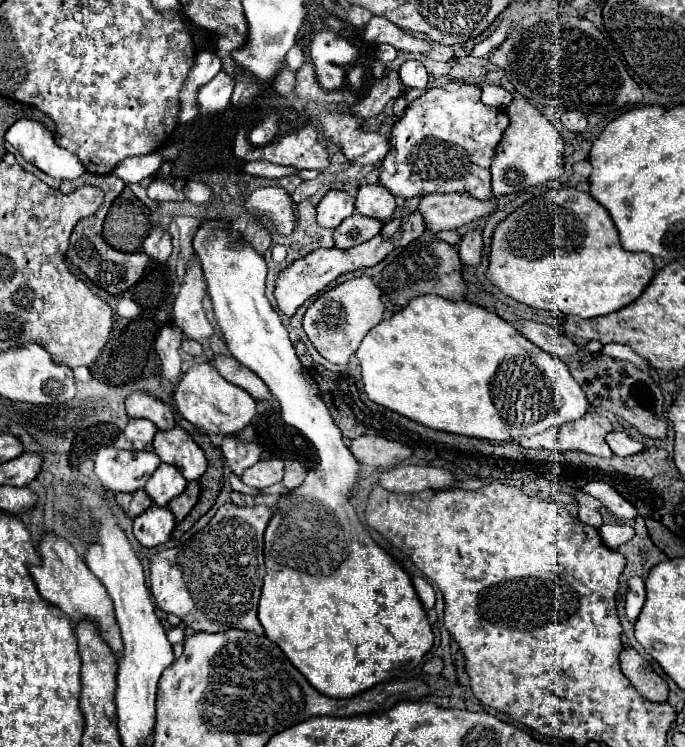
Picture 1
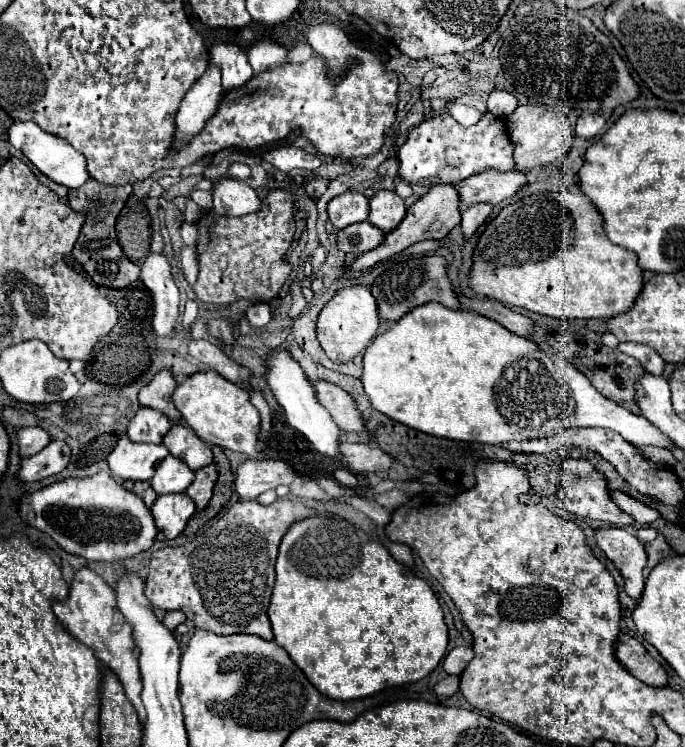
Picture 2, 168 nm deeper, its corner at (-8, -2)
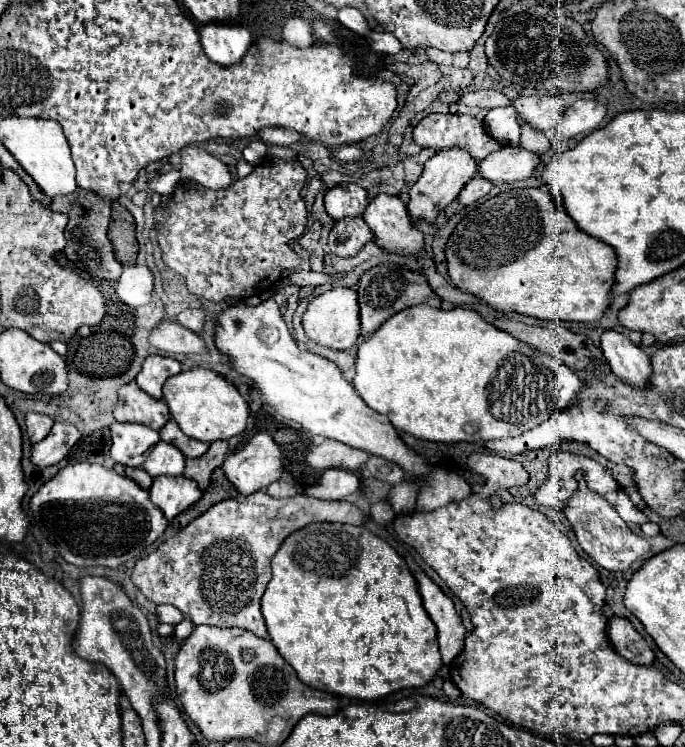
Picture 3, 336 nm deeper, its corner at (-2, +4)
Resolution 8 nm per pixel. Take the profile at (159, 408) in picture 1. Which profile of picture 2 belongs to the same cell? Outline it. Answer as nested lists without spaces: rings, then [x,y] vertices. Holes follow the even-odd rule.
[[[160,370],[140,392],[138,392],[138,400],[142,406],[148,408],[156,408],[162,414],[166,414],[170,420],[180,418],[180,412],[176,410],[174,402],[172,402],[172,392],[176,388],[176,380],[172,376],[170,370]]]

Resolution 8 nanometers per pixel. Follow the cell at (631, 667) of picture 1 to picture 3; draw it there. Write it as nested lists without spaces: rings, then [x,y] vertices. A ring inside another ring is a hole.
[[[614,616],[608,622],[608,634],[614,650],[628,662],[638,666],[650,666],[654,662],[654,652],[628,620]]]

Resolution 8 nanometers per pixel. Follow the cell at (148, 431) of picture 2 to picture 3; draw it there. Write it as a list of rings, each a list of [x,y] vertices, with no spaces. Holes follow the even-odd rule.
[[[130,382],[120,388],[120,402],[114,408],[114,418],[118,422],[138,422],[142,426],[160,430],[170,420],[170,412],[164,400],[146,396],[136,382]]]

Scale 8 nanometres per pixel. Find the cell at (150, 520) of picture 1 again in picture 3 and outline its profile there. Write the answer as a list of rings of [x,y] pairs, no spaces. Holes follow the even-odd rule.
[[[158,476],[150,488],[150,500],[164,512],[166,520],[174,520],[200,496],[202,492],[198,490],[198,484],[186,476]]]

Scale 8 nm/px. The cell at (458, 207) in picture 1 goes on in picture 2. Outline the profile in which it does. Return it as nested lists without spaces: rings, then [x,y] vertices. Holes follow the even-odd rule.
[[[484,170],[482,174],[474,174],[462,184],[458,184],[460,190],[460,204],[472,206],[472,202],[488,202],[498,204],[510,196],[514,196],[520,186],[526,184],[526,172],[520,170]]]

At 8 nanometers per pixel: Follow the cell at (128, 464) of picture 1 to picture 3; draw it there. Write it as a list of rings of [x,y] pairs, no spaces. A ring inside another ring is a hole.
[[[114,422],[110,426],[110,432],[112,432],[110,456],[114,458],[114,462],[124,464],[124,466],[134,466],[134,468],[142,466],[152,446],[160,442],[158,432],[142,424]]]

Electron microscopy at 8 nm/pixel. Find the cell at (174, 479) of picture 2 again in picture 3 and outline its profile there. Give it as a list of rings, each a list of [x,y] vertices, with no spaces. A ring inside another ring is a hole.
[[[158,442],[142,468],[152,476],[180,476],[184,472],[186,456],[172,444],[168,442]]]

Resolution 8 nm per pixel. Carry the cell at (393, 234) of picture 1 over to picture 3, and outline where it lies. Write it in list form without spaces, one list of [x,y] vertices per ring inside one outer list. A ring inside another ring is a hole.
[[[452,148],[452,150],[444,150],[444,152],[434,154],[426,162],[420,180],[414,186],[410,186],[410,190],[408,190],[410,218],[414,222],[426,222],[428,226],[434,226],[438,214],[454,202],[454,198],[460,194],[460,190],[466,186],[466,182],[474,176],[476,176],[476,162],[470,158],[470,154],[462,152],[460,148]]]

